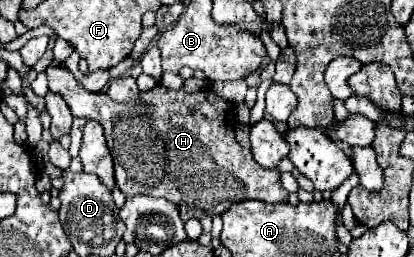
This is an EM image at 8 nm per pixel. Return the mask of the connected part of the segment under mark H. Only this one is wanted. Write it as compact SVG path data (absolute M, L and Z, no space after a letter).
M50 65L48 67L48 89L54 93L60 93L68 107L72 109L72 115L76 117L86 117L86 119L96 119L106 133L106 143L114 159L114 175L116 175L116 185L126 197L136 197L136 195L148 195L148 197L164 197L170 203L174 203L180 211L182 221L188 219L200 219L204 215L216 217L222 215L232 207L232 203L244 201L244 199L258 199L266 203L278 203L288 199L288 191L280 185L278 181L278 169L264 169L256 165L252 153L244 149L236 137L234 137L234 127L236 127L236 115L234 115L234 103L228 99L216 95L210 87L198 93L184 93L182 89L172 91L162 85L156 85L152 91L146 91L140 95L140 99L148 105L150 109L144 109L134 103L116 103L108 97L106 91L86 91L70 71L60 69Z

